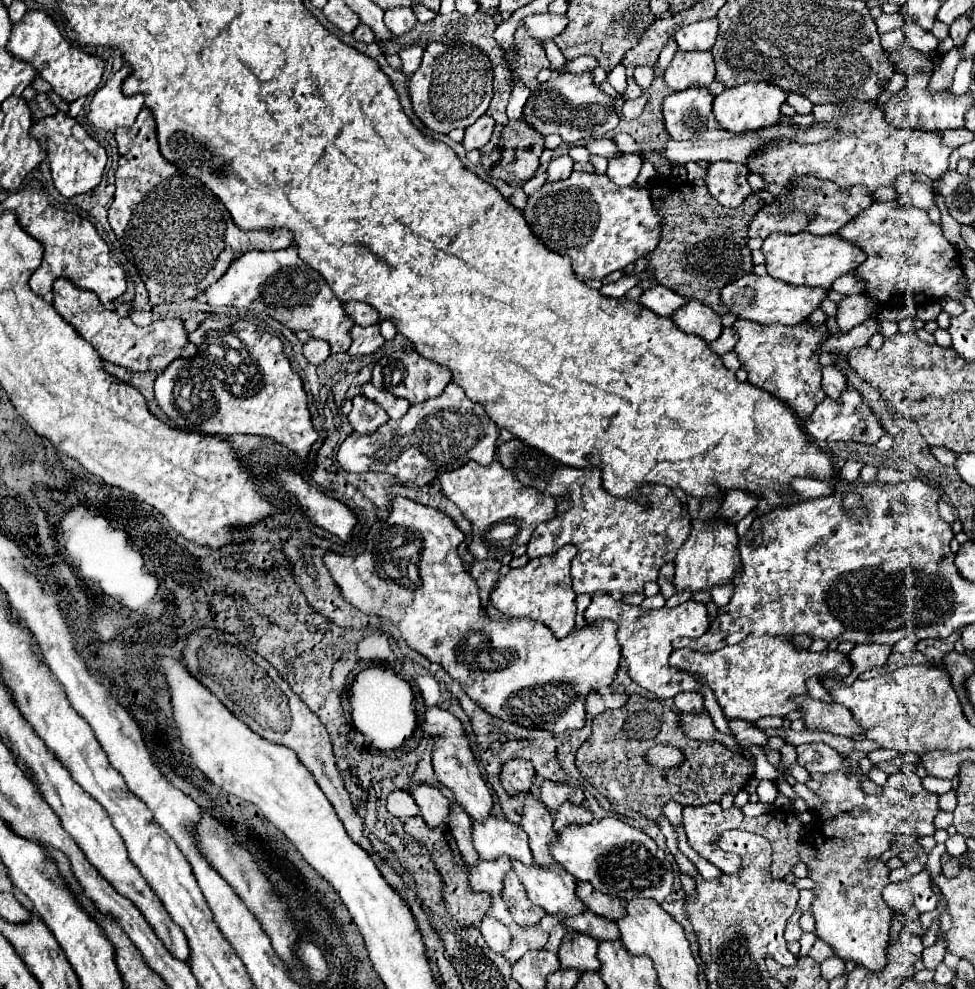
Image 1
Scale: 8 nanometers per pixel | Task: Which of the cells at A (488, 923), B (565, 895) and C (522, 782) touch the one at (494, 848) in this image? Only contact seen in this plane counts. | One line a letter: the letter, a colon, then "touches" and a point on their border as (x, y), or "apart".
A: apart
B: touches (522, 862)
C: apart

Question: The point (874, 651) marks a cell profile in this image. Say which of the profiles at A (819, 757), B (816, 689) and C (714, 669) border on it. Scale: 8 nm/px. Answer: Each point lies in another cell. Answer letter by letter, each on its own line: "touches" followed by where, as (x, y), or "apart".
A: apart
B: apart
C: touches (850, 662)

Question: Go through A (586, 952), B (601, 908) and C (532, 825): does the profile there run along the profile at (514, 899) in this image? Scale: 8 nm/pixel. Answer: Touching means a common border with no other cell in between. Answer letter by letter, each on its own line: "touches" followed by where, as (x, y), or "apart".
A: apart
B: apart
C: apart

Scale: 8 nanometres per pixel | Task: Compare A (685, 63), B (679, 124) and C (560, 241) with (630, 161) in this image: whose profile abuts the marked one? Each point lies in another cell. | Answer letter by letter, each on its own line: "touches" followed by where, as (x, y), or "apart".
A: apart
B: apart
C: touches (617, 184)

